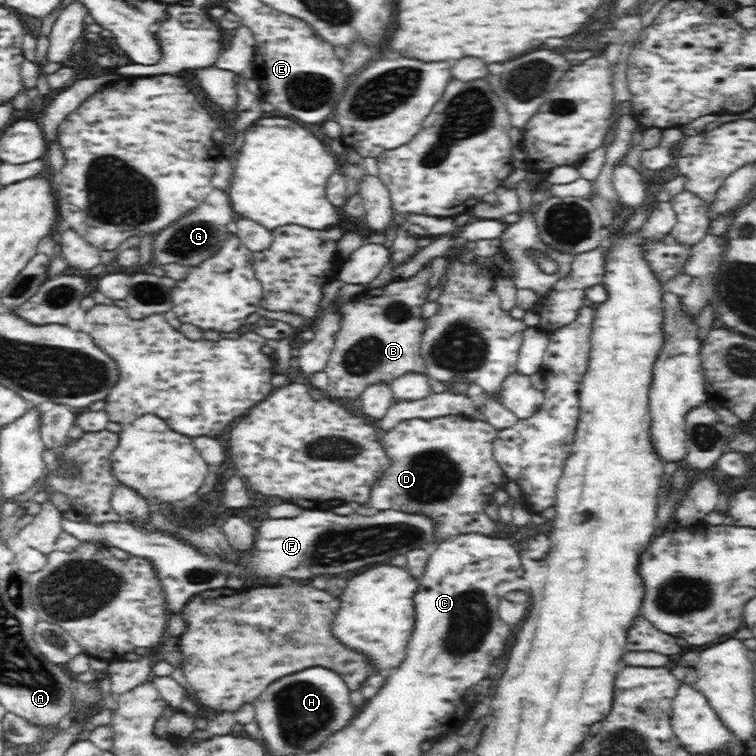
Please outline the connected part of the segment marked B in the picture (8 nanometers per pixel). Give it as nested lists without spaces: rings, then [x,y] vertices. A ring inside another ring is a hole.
[[[424,268],[424,270],[420,270],[418,274],[414,274],[408,278],[398,278],[392,280],[387,285],[383,287],[378,287],[372,290],[368,290],[368,292],[363,292],[353,301],[349,301],[344,303],[340,308],[340,330],[334,334],[334,348],[332,349],[331,355],[329,356],[330,360],[328,360],[328,364],[326,364],[326,374],[328,374],[328,378],[330,378],[330,382],[328,382],[328,394],[330,396],[334,396],[334,398],[358,398],[368,386],[373,384],[384,383],[386,385],[390,385],[393,380],[396,380],[397,377],[404,376],[406,372],[412,373],[424,373],[427,375],[427,371],[425,368],[424,359],[421,358],[420,349],[421,349],[421,338],[426,326],[426,318],[422,316],[422,305],[428,302],[428,293],[434,288],[434,286],[429,285],[428,280],[432,276],[432,270],[430,268]]]

